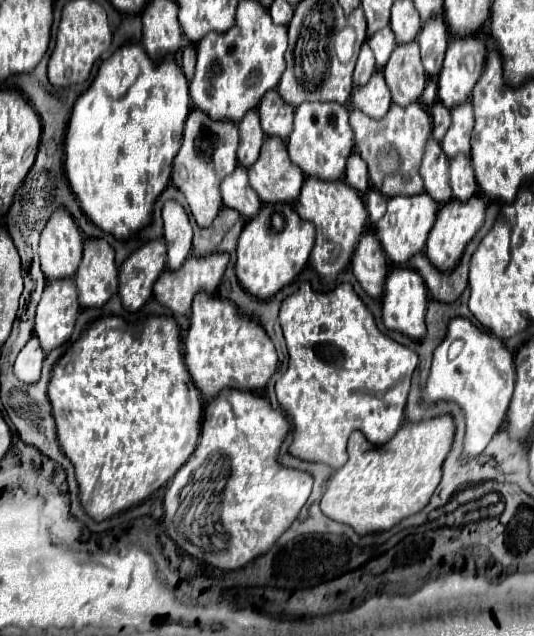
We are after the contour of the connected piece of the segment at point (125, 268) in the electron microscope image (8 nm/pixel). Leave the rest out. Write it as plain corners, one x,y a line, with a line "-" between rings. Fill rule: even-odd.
149,241
133,255
125,259
119,269
119,295
123,299
123,307
131,313
139,311
145,301
151,297
153,283
159,273
165,269
165,241

